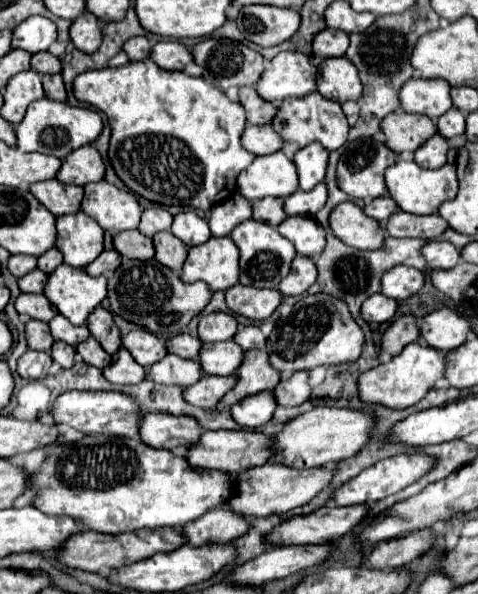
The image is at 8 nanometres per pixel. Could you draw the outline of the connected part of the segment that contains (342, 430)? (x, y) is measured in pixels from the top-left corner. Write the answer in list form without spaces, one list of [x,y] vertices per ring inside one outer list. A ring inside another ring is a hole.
[[[317,406],[285,422],[283,430],[273,434],[273,454],[269,460],[289,468],[319,468],[327,462],[339,462],[355,456],[367,442],[369,430],[375,424],[371,414],[351,408]]]

